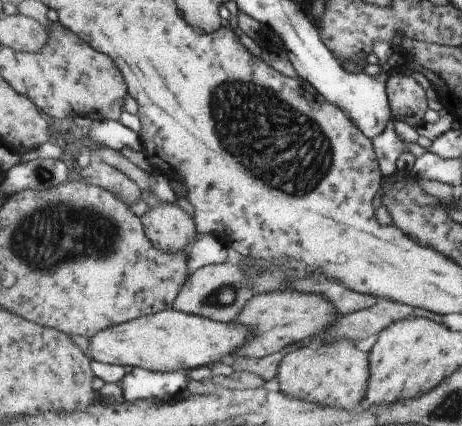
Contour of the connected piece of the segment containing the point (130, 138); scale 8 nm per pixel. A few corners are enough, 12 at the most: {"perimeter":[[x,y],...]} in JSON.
{"perimeter":[[109,119],[93,121],[80,140],[117,152],[143,152],[143,140],[131,128]]}

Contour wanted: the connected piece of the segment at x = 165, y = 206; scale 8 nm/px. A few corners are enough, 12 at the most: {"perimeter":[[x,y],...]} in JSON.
{"perimeter":[[160,201],[142,216],[163,252],[186,252],[199,238],[196,221]]}

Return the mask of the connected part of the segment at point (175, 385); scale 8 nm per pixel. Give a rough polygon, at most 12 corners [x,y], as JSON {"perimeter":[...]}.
{"perimeter":[[129,369],[120,386],[124,398],[168,400],[187,392],[185,370]]}

